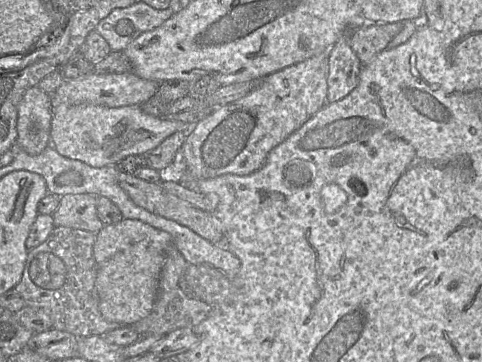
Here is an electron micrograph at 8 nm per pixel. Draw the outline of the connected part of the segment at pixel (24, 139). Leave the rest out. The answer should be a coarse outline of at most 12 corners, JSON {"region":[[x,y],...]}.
{"region":[[29,88],[18,106],[16,144],[29,155],[50,145],[50,95]]}

